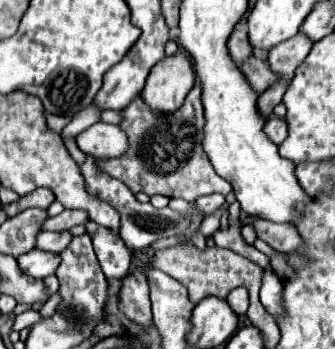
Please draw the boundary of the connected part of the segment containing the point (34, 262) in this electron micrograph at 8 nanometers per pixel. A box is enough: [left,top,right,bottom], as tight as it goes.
[18,248,60,278]

